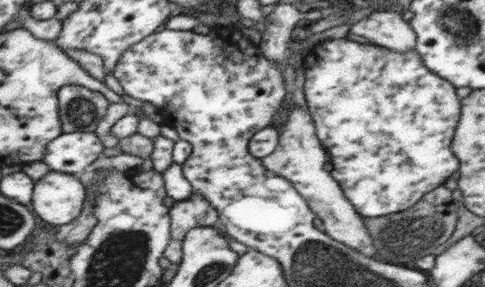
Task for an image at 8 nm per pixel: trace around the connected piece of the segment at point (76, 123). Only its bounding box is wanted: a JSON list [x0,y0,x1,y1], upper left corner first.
[58,85,110,133]

